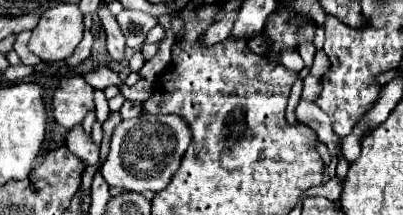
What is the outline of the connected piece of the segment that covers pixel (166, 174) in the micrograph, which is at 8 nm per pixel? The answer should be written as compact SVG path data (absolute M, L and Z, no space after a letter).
M140 115L136 119L122 121L114 129L110 153L100 173L106 183L124 187L128 191L160 191L160 183L166 187L180 167L182 155L190 141L190 127L178 115Z

